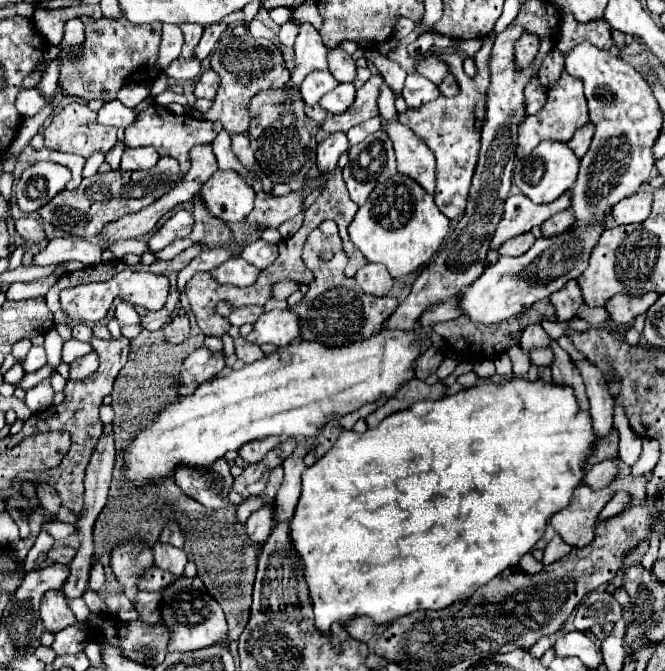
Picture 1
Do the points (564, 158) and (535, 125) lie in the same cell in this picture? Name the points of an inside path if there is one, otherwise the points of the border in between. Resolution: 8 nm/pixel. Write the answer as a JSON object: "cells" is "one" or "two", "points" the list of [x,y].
{"cells":"two","points":[[518,158],[531,154],[532,150],[542,140],[554,139],[568,143]]}

